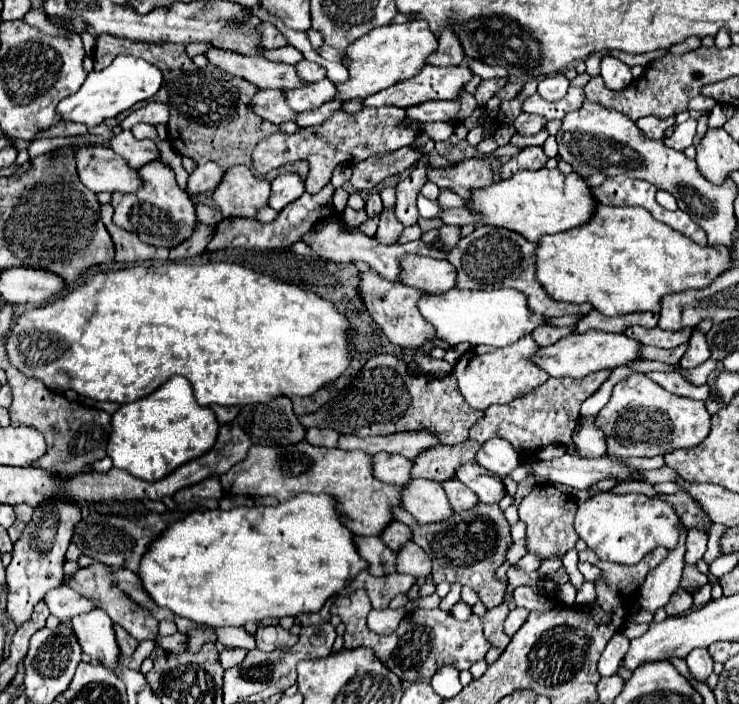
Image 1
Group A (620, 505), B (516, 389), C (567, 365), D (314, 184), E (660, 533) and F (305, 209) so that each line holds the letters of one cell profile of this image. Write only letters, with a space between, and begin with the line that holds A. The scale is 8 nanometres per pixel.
A E
B
C
D
F

